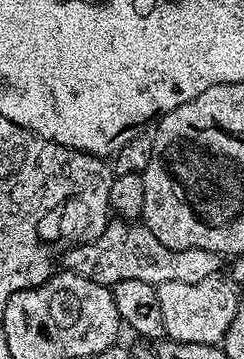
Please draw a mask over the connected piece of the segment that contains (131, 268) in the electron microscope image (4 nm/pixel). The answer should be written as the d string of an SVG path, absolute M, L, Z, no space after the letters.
M120 218L109 223L97 240L70 247L68 251L59 260L64 271L91 278L91 282L106 286L127 282L127 278L136 278L138 282L155 285L163 282L203 282L203 278L218 275L222 271L223 263L220 252L198 248L188 248L182 252L171 250L163 246L163 242L159 242L159 238L155 238L155 234L151 234L151 230L144 223L126 222Z

